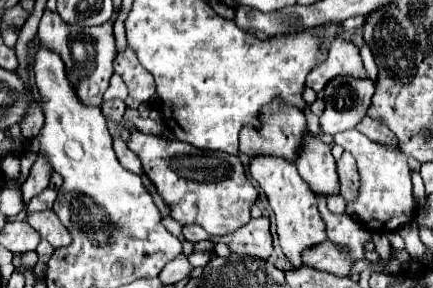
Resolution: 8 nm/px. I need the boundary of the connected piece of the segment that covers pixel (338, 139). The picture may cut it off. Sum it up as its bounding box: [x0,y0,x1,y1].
[334,129,416,231]

